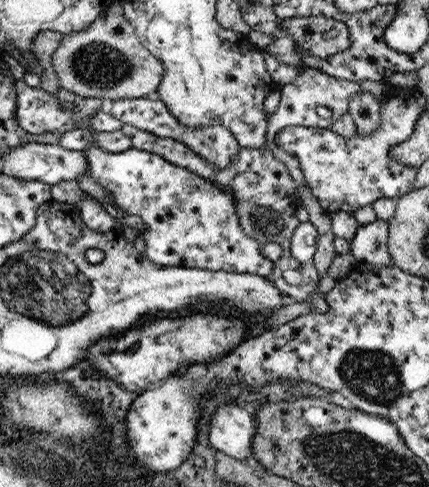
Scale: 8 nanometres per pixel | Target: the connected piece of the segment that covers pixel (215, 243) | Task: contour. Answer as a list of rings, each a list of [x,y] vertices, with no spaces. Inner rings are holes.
[[[89,145],[89,149],[83,150],[83,154],[85,154],[87,168],[89,168],[89,176],[93,178],[95,183],[100,184],[107,192],[109,192],[109,194],[113,195],[113,198],[115,198],[116,201],[111,202],[115,204],[115,208],[117,208],[120,213],[127,212],[128,214],[131,214],[131,216],[139,216],[143,220],[145,232],[140,232],[140,234],[146,242],[146,251],[144,253],[149,257],[149,260],[152,260],[155,264],[170,267],[206,268],[215,272],[245,272],[247,274],[255,274],[265,278],[271,274],[274,262],[261,255],[261,246],[263,244],[253,240],[251,236],[247,236],[240,227],[241,222],[239,221],[239,217],[237,217],[237,205],[235,205],[234,196],[230,193],[231,189],[225,189],[225,186],[223,185],[213,185],[213,183],[205,181],[205,179],[199,177],[196,173],[185,168],[177,167],[157,154],[134,147],[130,150],[113,154],[97,147],[97,145]]]

